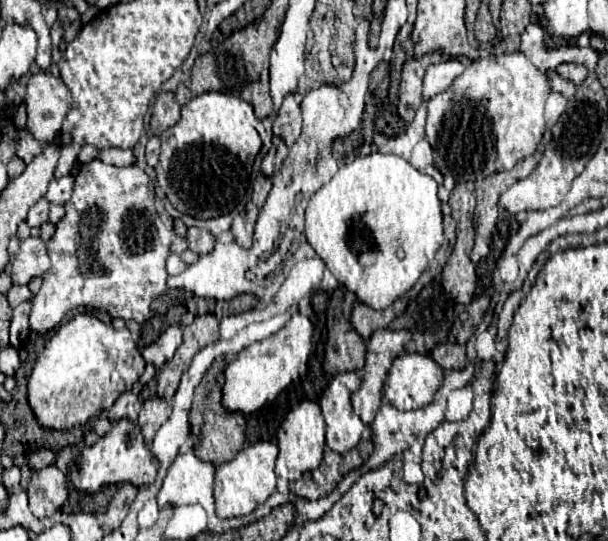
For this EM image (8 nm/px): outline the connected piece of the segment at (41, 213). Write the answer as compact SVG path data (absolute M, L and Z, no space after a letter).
M39 199L27 215L27 225L29 227L41 227L43 223L49 221L49 201L47 199Z

